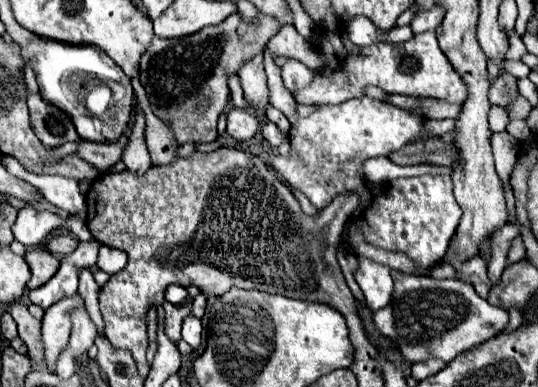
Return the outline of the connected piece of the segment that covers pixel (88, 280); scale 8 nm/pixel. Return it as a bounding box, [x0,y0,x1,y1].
[78,270,104,332]

